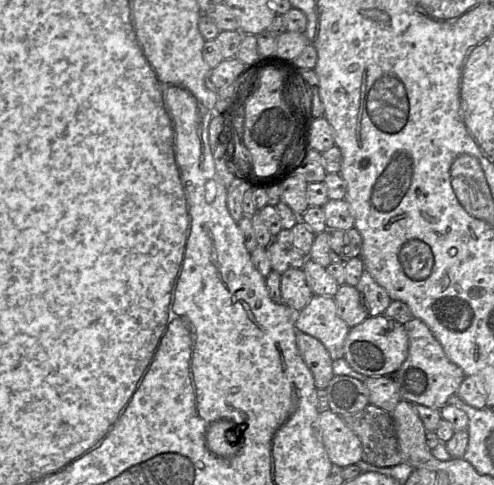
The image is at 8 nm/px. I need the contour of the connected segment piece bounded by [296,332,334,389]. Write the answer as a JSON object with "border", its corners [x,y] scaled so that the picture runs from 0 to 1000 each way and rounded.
{"border":[[[601,685],[599,705],[605,726],[628,761],[642,802],[660,802],[676,775],[674,742],[658,713],[638,695]]]}

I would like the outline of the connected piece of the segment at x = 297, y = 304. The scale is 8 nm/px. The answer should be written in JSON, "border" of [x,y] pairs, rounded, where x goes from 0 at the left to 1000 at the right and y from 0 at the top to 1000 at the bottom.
{"border":[[[585,551],[569,565],[567,600],[571,625],[595,643],[607,643],[634,612],[611,553]]]}

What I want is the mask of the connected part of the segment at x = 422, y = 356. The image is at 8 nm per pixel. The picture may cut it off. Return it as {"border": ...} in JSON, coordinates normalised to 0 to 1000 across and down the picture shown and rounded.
{"border":[[[836,656],[816,670],[828,699],[826,734],[802,767],[773,775],[796,777],[812,825],[874,843],[893,843],[907,831],[909,821],[925,810],[941,771],[905,736],[895,711],[856,662]]]}

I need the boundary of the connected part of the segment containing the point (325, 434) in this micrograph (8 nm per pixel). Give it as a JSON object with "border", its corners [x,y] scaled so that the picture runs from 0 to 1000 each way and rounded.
{"border":[[[670,845],[646,852],[652,911],[668,951],[698,965],[733,946],[733,915],[725,899]]]}

